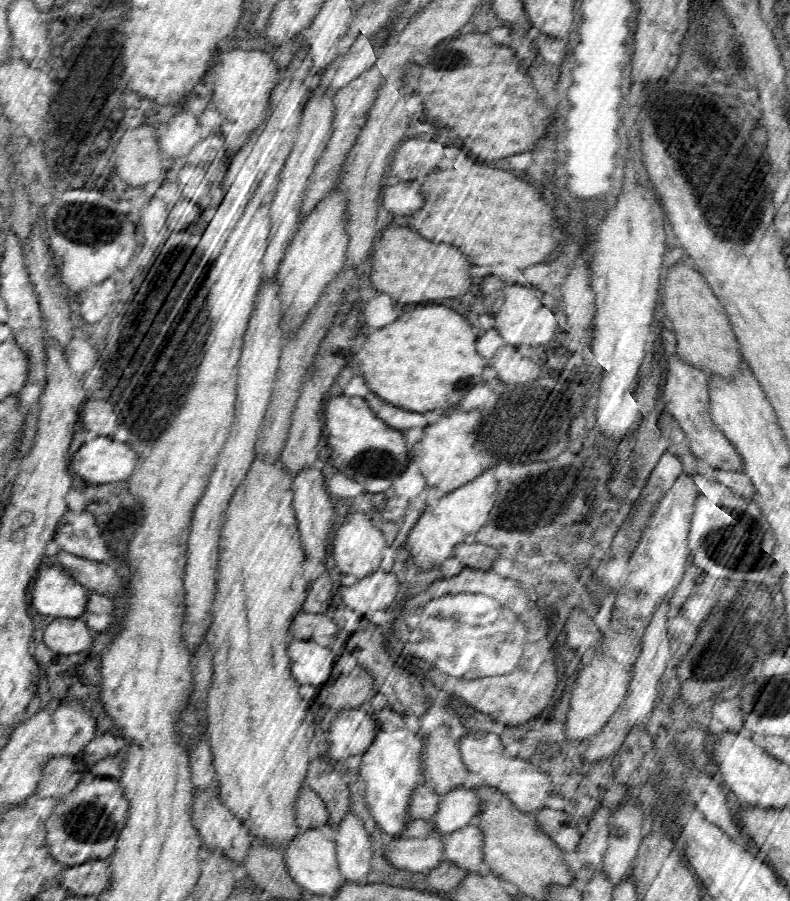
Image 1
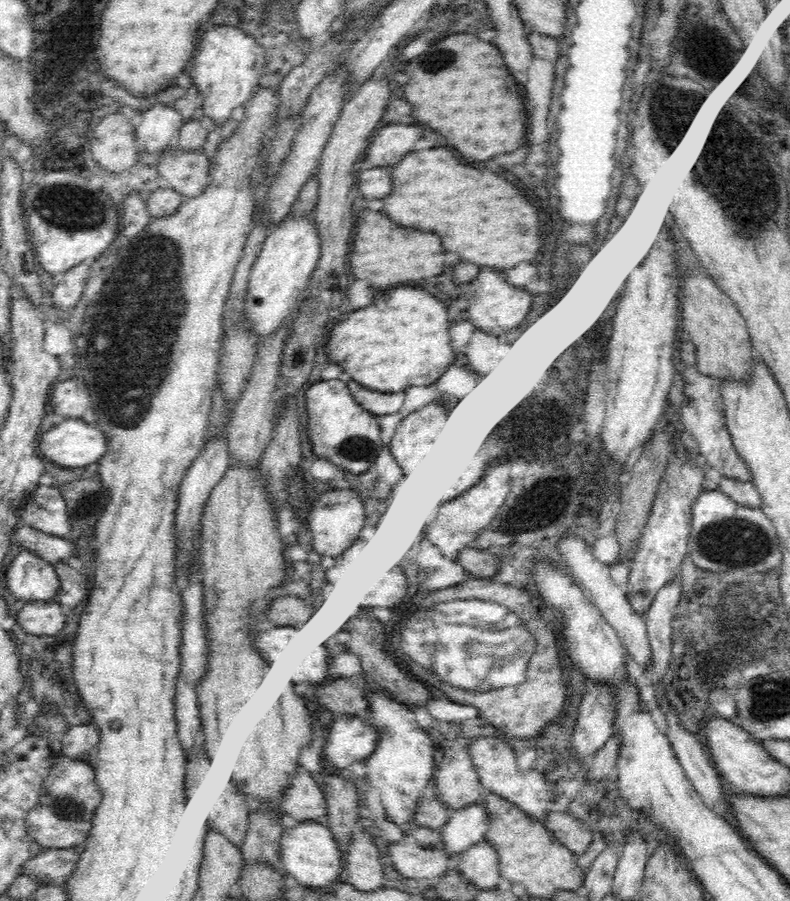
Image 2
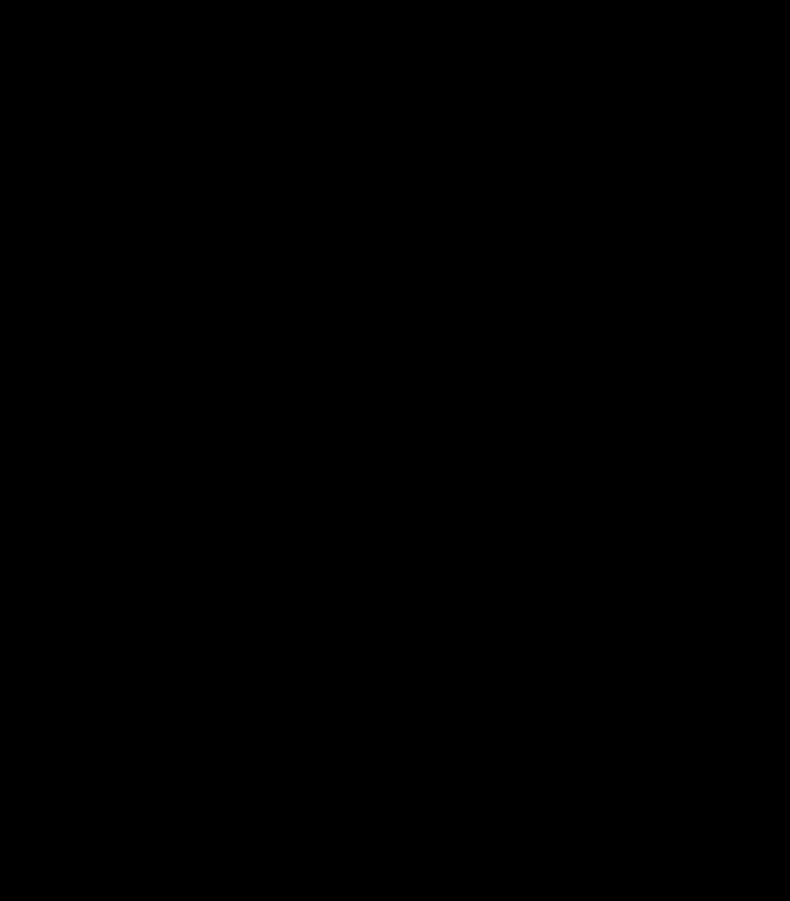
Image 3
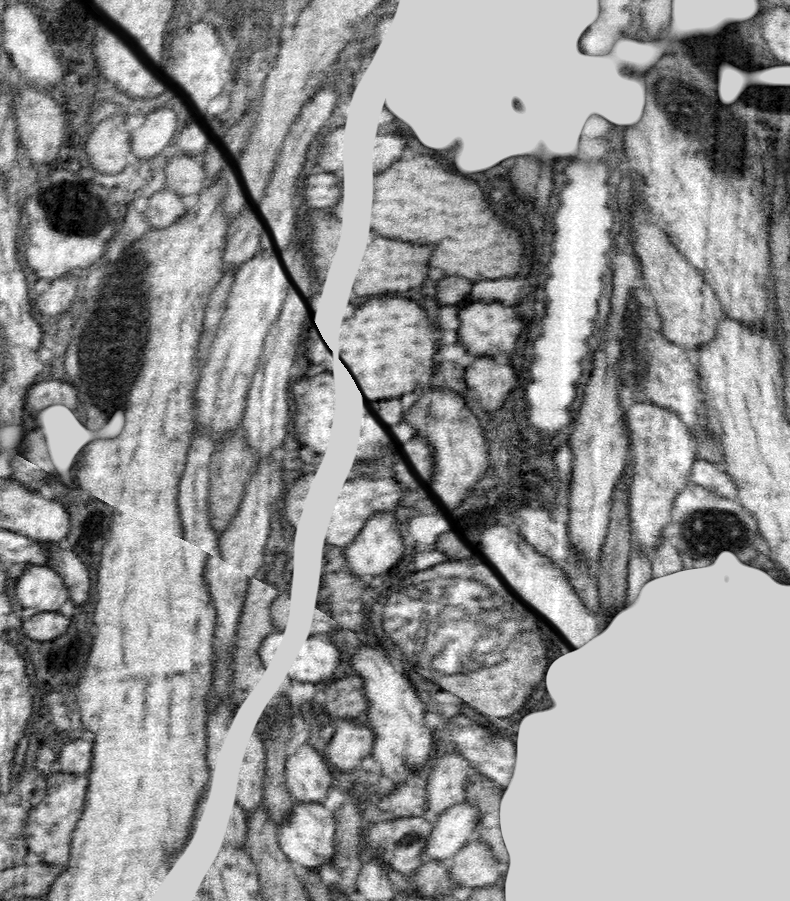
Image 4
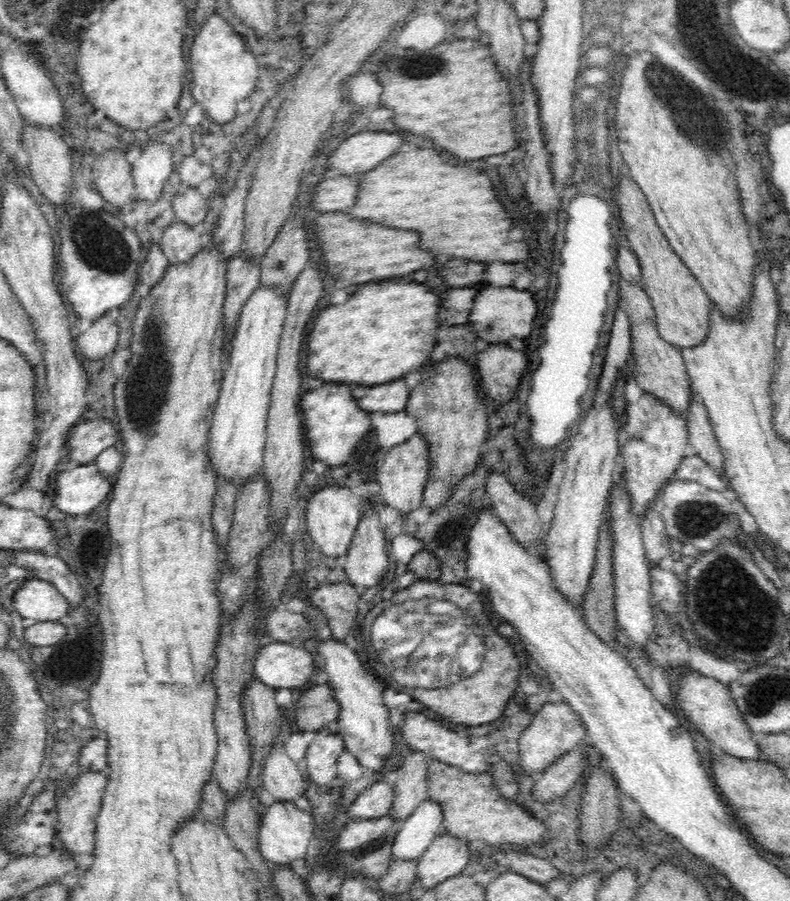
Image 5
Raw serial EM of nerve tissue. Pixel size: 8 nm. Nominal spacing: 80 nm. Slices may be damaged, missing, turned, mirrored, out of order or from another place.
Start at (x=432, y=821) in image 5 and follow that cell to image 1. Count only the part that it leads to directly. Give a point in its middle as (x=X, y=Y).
(x=457, y=810)

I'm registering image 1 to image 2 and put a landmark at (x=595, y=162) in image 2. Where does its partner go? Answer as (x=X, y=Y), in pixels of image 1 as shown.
(x=598, y=160)

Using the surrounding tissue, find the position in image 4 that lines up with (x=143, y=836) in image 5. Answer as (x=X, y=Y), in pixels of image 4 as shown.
(x=121, y=843)

